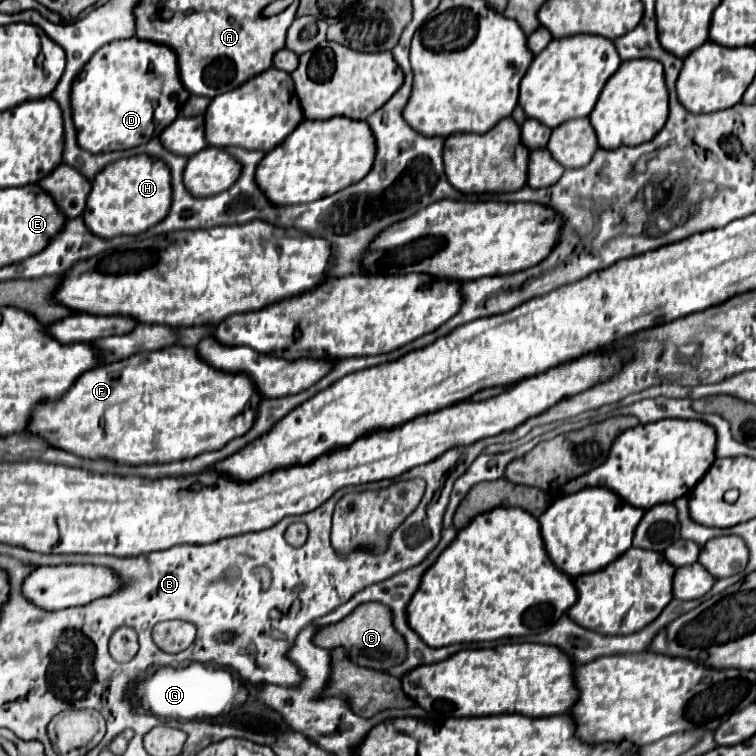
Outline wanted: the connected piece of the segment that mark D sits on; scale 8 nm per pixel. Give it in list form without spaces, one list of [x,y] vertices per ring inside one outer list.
[[[140,38],[116,40],[102,46],[92,60],[84,66],[72,84],[72,112],[78,130],[78,144],[90,154],[128,150],[158,138],[162,130],[180,116],[180,106],[190,98],[190,92],[180,82],[178,58],[172,48],[156,42],[144,42]]]

